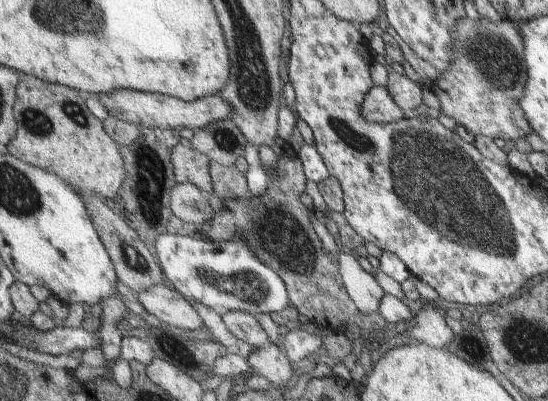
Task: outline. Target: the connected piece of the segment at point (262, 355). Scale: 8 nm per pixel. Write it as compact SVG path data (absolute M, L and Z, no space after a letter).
M269 343L254 350L248 355L247 362L252 375L260 373L269 382L287 385L291 371L286 356L280 352L278 345Z

